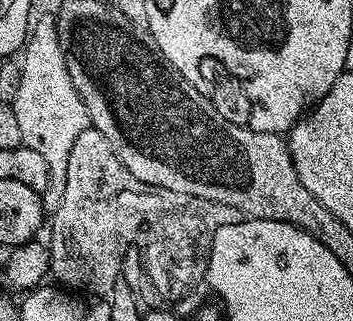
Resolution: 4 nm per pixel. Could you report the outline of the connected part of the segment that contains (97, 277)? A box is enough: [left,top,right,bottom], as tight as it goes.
[47,125,246,297]

